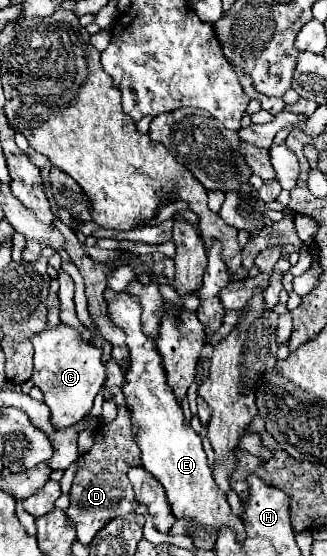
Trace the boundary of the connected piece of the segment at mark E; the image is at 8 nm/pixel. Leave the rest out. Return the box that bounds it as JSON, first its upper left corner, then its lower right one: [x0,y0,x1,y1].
[103,288,245,540]

